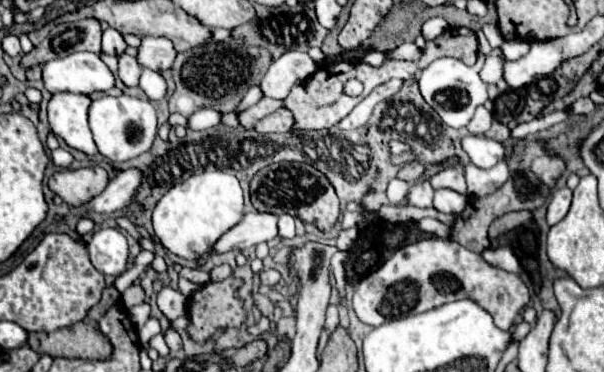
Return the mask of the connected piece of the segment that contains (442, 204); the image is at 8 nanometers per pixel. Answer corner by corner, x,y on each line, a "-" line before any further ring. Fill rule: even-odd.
438,189
436,191
434,209
438,209
440,213
456,215
456,213
462,213
464,207
466,207
466,197
464,195
460,195
456,191
450,191
450,189

